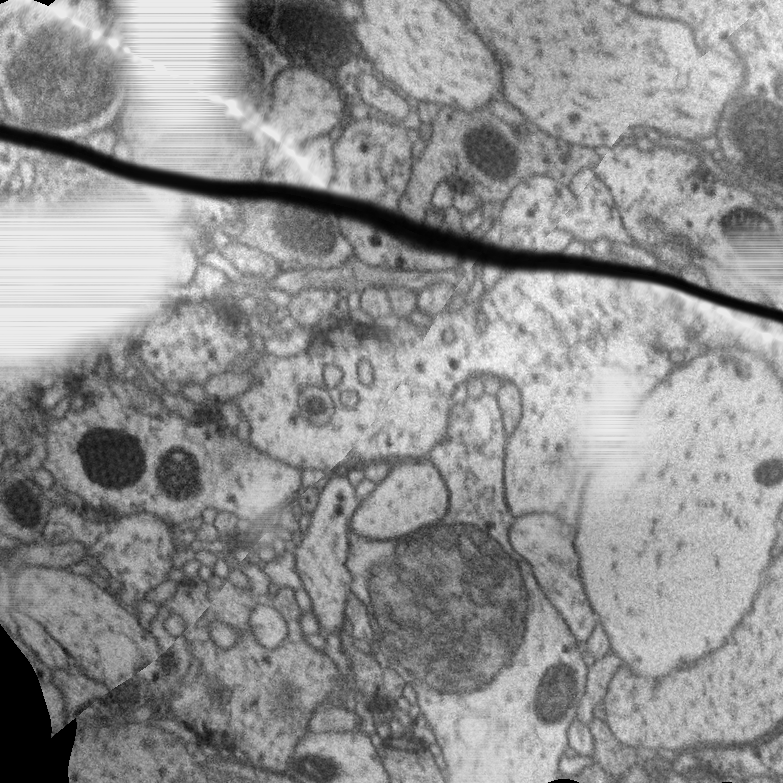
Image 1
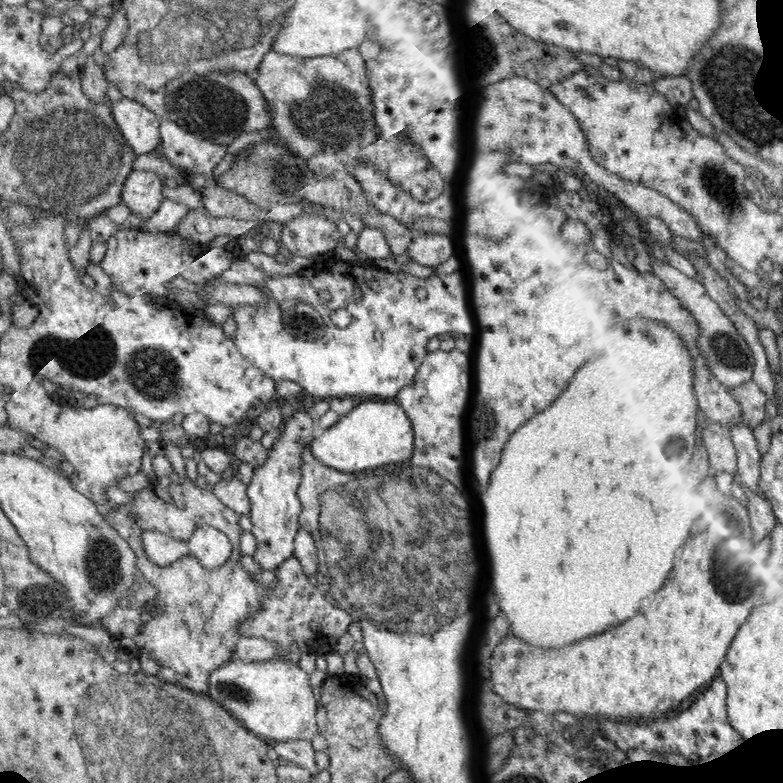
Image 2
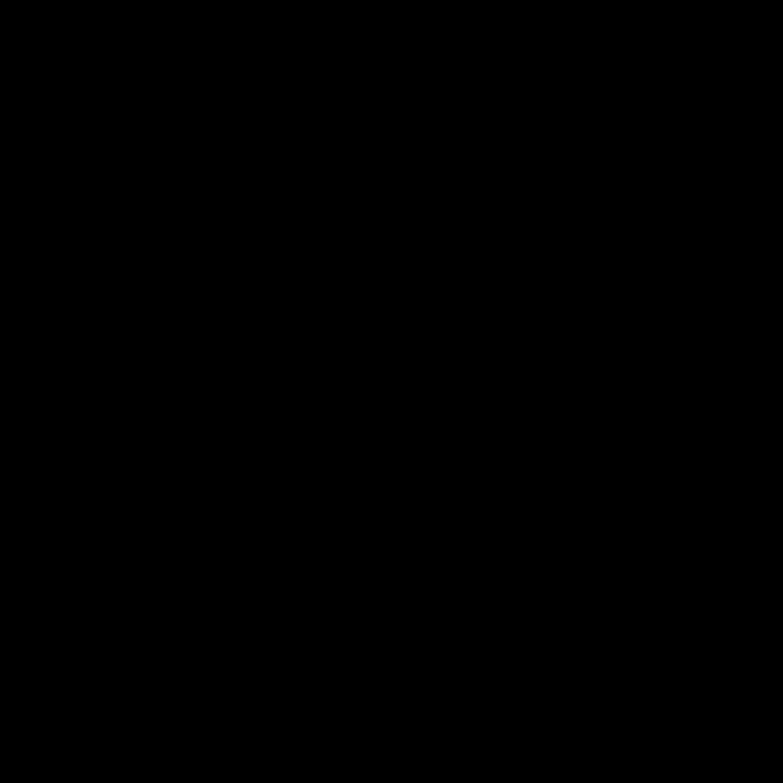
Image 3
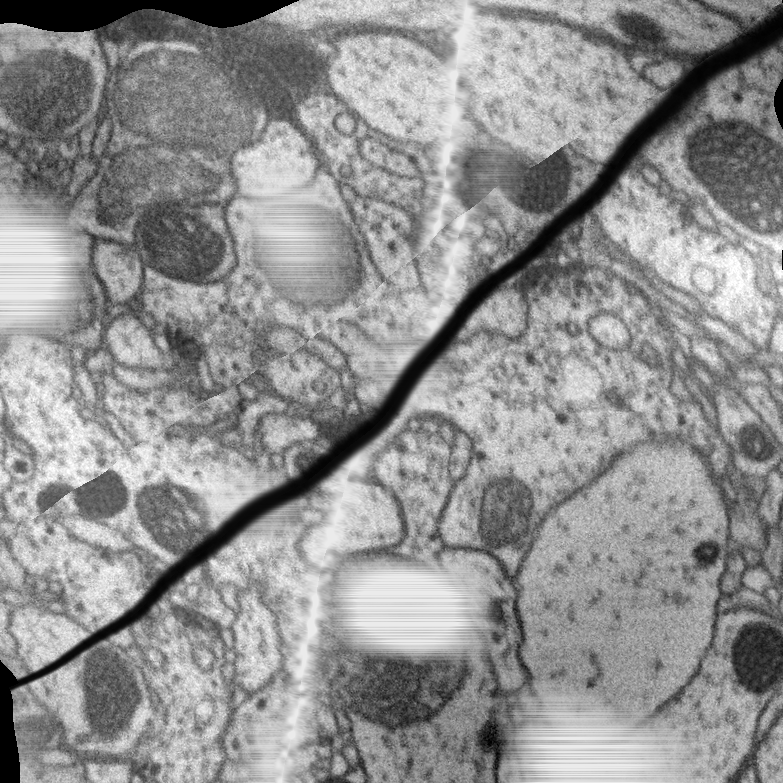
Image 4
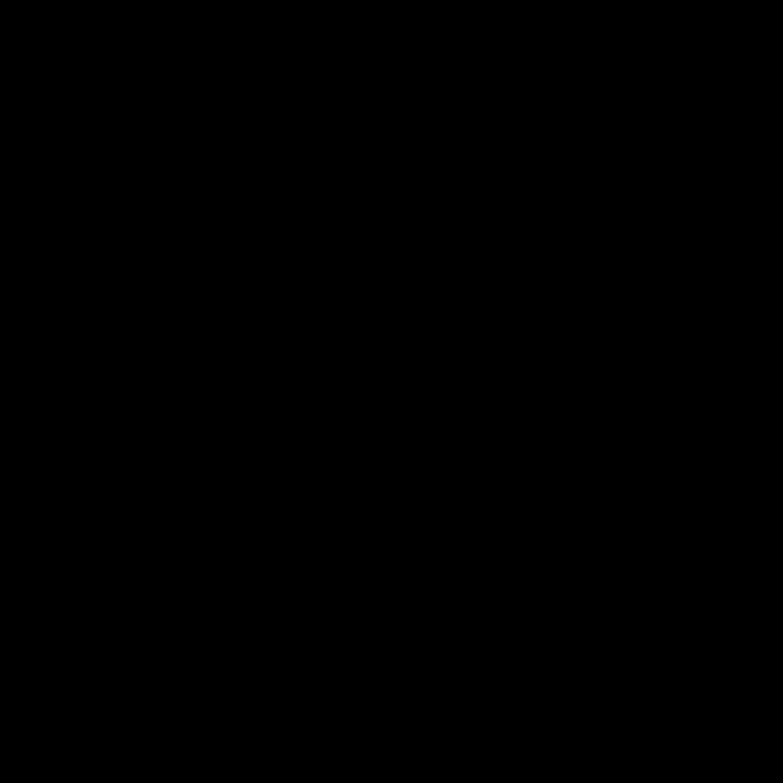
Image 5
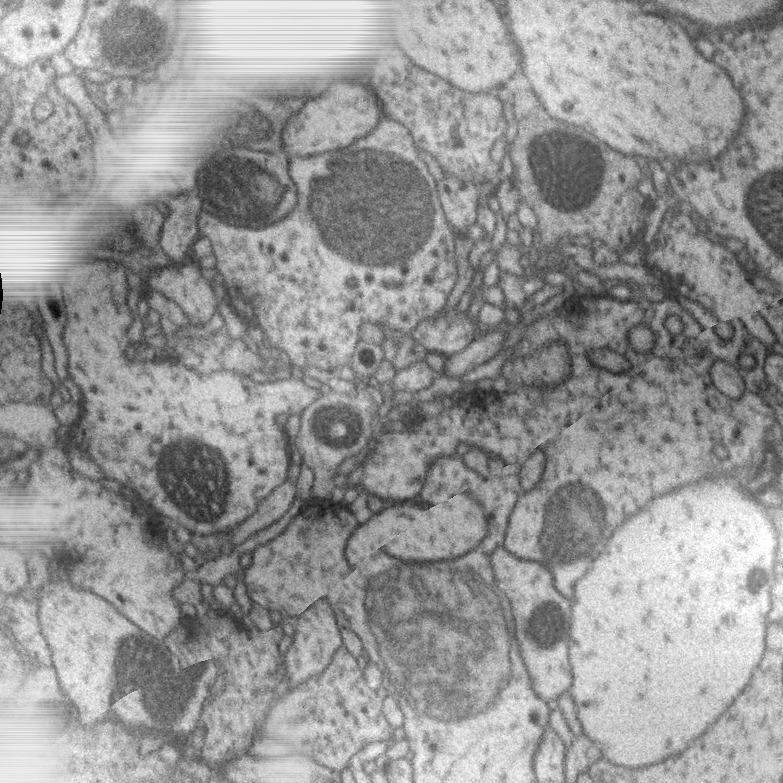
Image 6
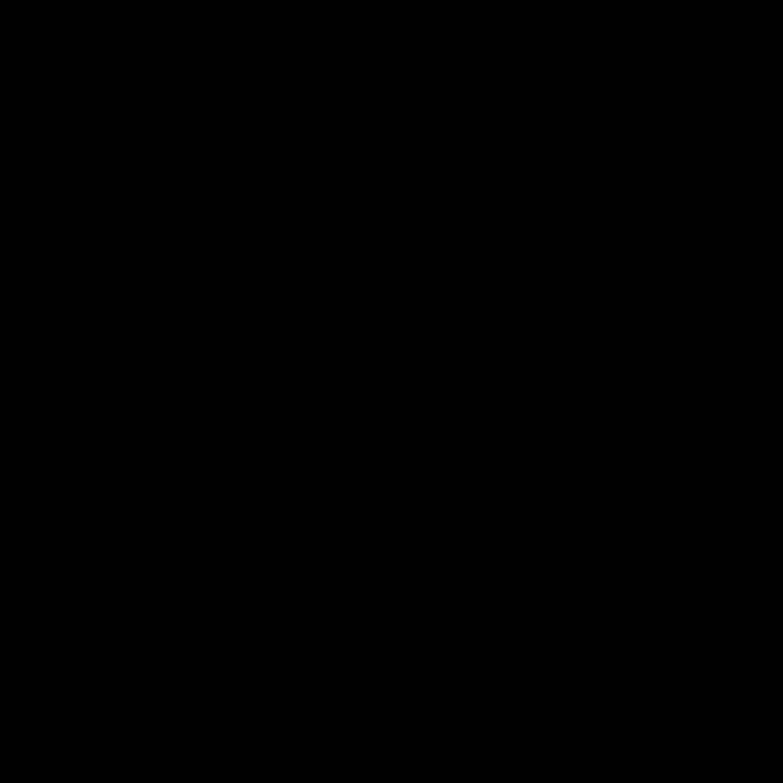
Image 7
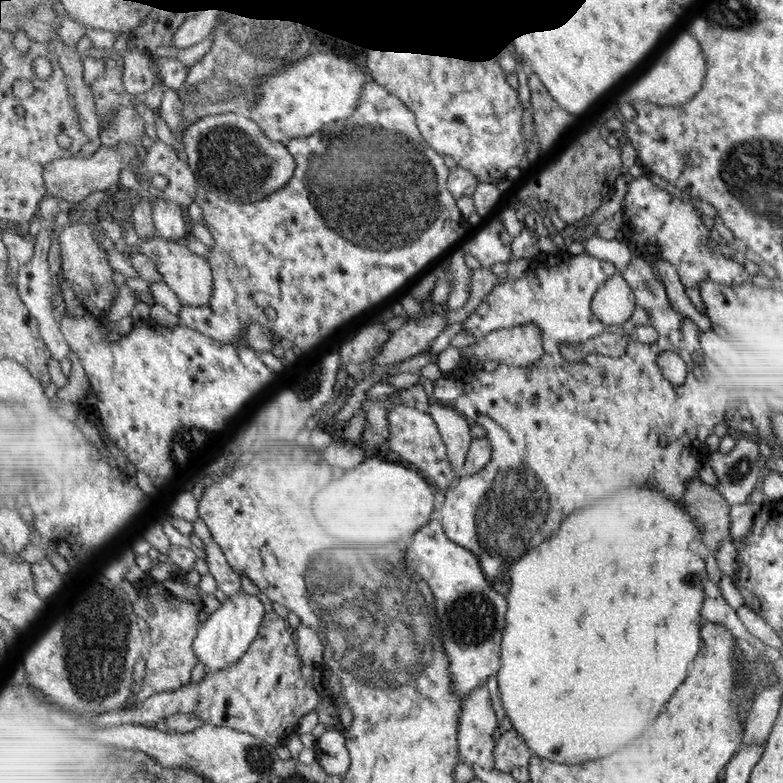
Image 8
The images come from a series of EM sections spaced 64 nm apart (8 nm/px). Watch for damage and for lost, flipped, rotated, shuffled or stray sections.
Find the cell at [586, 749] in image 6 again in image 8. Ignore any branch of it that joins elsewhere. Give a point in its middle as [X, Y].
[511, 752]

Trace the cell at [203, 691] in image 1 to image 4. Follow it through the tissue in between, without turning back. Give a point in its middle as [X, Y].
[188, 756]

